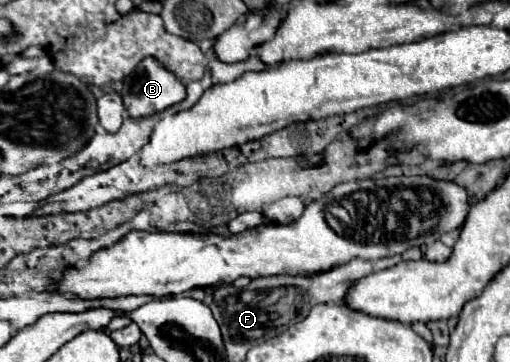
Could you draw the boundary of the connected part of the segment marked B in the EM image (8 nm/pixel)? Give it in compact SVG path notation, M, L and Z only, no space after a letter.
M143 59L123 81L123 103L129 117L149 117L185 99L185 85L157 59Z

